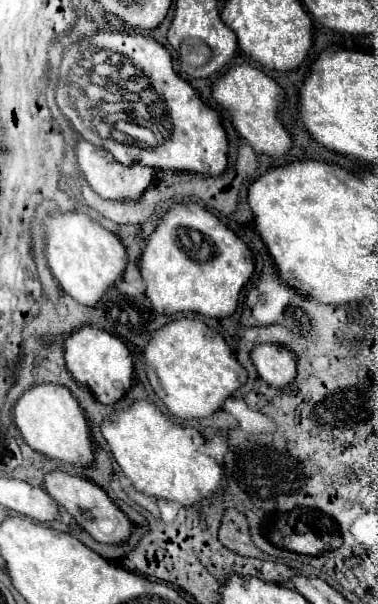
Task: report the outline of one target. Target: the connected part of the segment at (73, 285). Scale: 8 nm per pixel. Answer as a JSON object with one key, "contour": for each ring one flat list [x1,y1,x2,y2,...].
{"contour":[[67,212,67,214,51,214,45,222,45,244,47,244,47,262,61,284,61,288,85,306,95,306,101,296,113,288,117,278,123,276,127,266,127,252,121,240,93,222,87,214]]}

